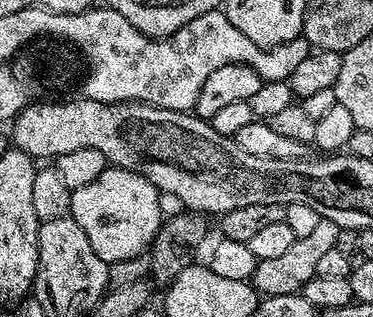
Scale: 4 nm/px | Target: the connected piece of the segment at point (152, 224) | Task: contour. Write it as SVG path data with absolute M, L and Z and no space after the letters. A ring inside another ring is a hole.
M108 166L89 186L74 189L71 194L69 215L85 230L89 246L108 266L142 256L152 247L155 235L165 220L163 208L159 205L161 193L141 174L125 168Z

